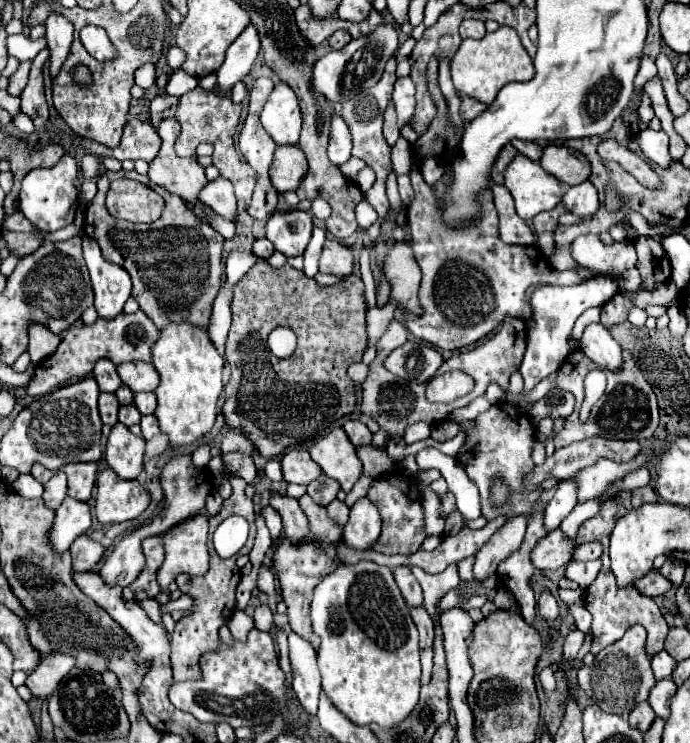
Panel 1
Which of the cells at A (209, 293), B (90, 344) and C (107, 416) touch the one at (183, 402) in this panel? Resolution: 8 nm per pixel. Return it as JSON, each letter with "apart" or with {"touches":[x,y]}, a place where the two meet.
{"A":{"touches":[183,322]},"B":{"touches":[152,345]},"C":"apart"}

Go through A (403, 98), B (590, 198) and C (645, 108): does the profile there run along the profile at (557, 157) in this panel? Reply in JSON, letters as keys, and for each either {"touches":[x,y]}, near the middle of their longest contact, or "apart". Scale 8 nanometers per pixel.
{"A":"apart","B":{"touches":[577,184]},"C":"apart"}

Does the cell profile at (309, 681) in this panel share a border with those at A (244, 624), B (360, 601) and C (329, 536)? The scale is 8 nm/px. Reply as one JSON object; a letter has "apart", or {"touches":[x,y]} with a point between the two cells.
{"A":"apart","B":{"touches":[319,670]},"C":{"touches":[304,640]}}

